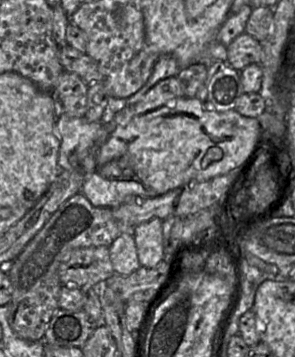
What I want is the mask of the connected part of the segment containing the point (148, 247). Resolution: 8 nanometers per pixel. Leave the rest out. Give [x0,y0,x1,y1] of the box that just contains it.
[132,218,165,268]

